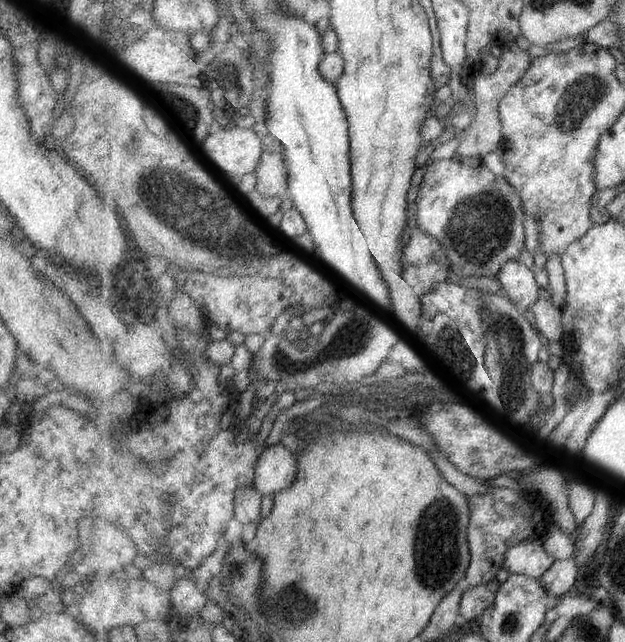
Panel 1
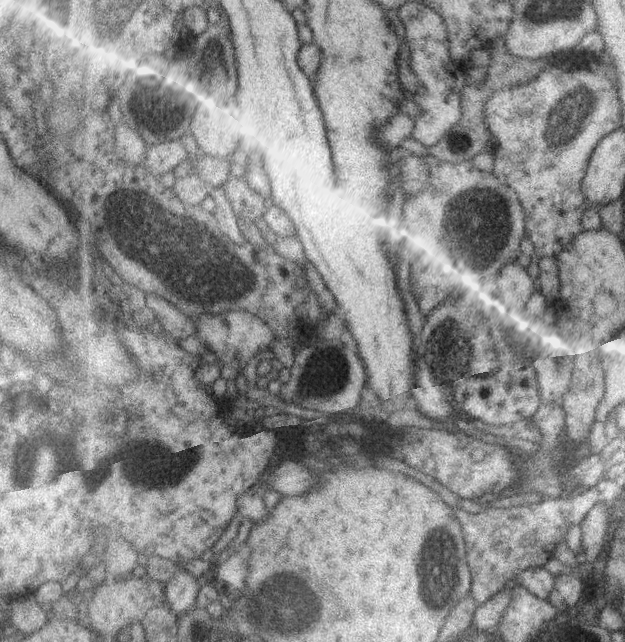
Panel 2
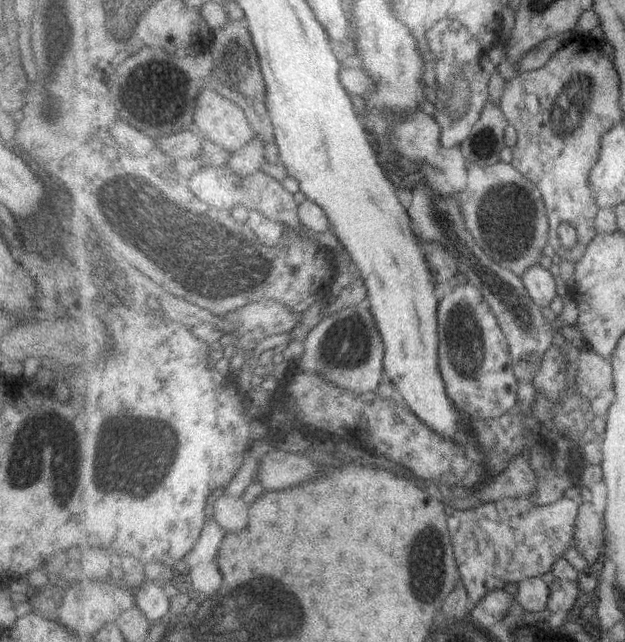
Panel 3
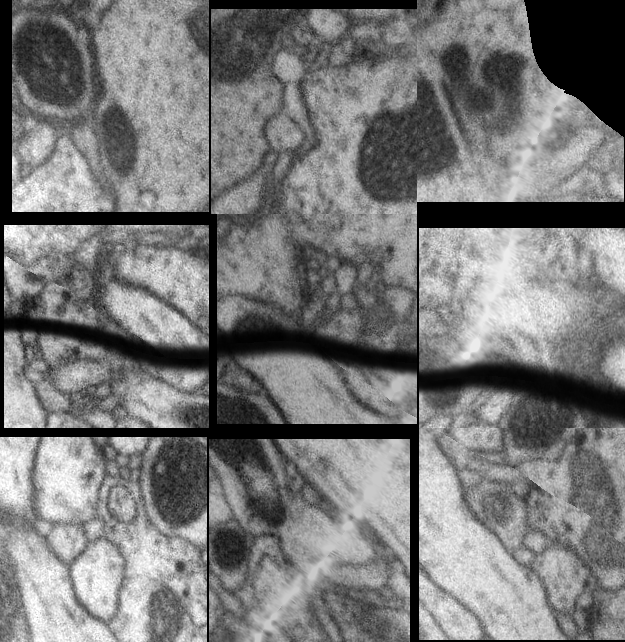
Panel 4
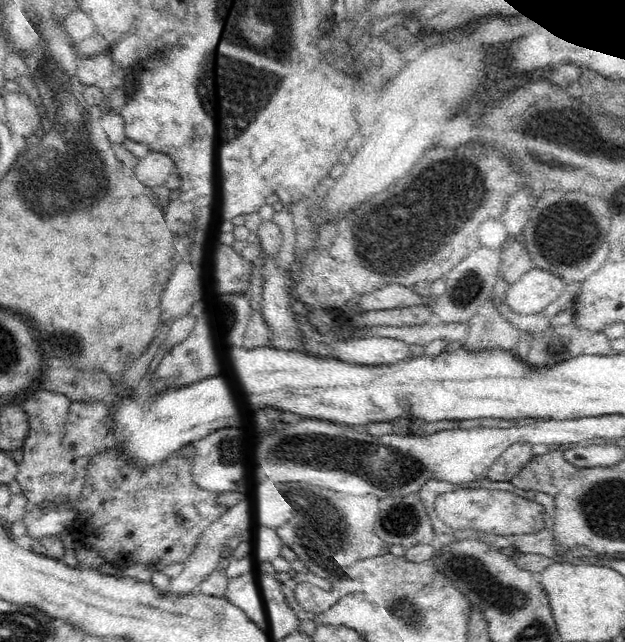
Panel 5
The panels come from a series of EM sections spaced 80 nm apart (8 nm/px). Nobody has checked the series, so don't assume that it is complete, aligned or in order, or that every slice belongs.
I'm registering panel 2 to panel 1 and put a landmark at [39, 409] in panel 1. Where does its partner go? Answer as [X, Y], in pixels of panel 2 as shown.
[26, 415]

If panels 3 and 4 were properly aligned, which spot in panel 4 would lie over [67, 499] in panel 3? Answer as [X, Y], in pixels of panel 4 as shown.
[451, 65]

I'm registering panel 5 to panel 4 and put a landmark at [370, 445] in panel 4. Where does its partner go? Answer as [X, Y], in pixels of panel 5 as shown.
[419, 361]

